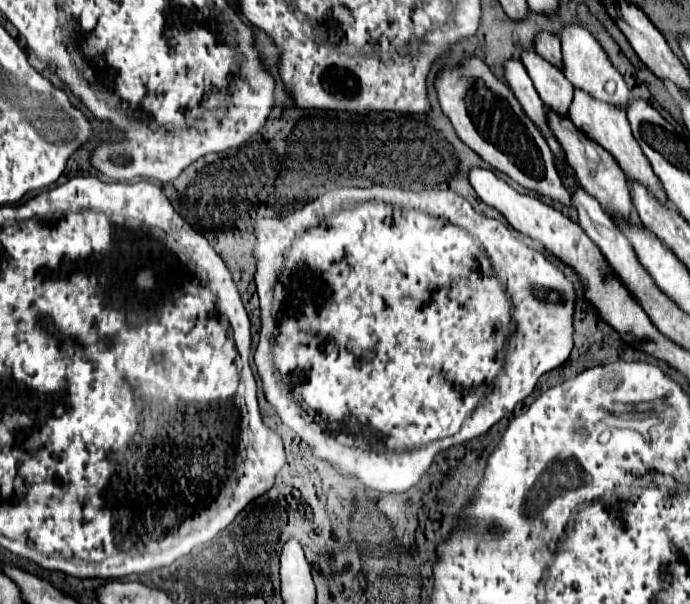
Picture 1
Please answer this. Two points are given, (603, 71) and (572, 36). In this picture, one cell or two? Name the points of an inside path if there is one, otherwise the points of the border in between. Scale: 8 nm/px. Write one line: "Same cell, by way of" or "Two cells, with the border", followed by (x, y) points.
Same cell, by way of (591, 53)

